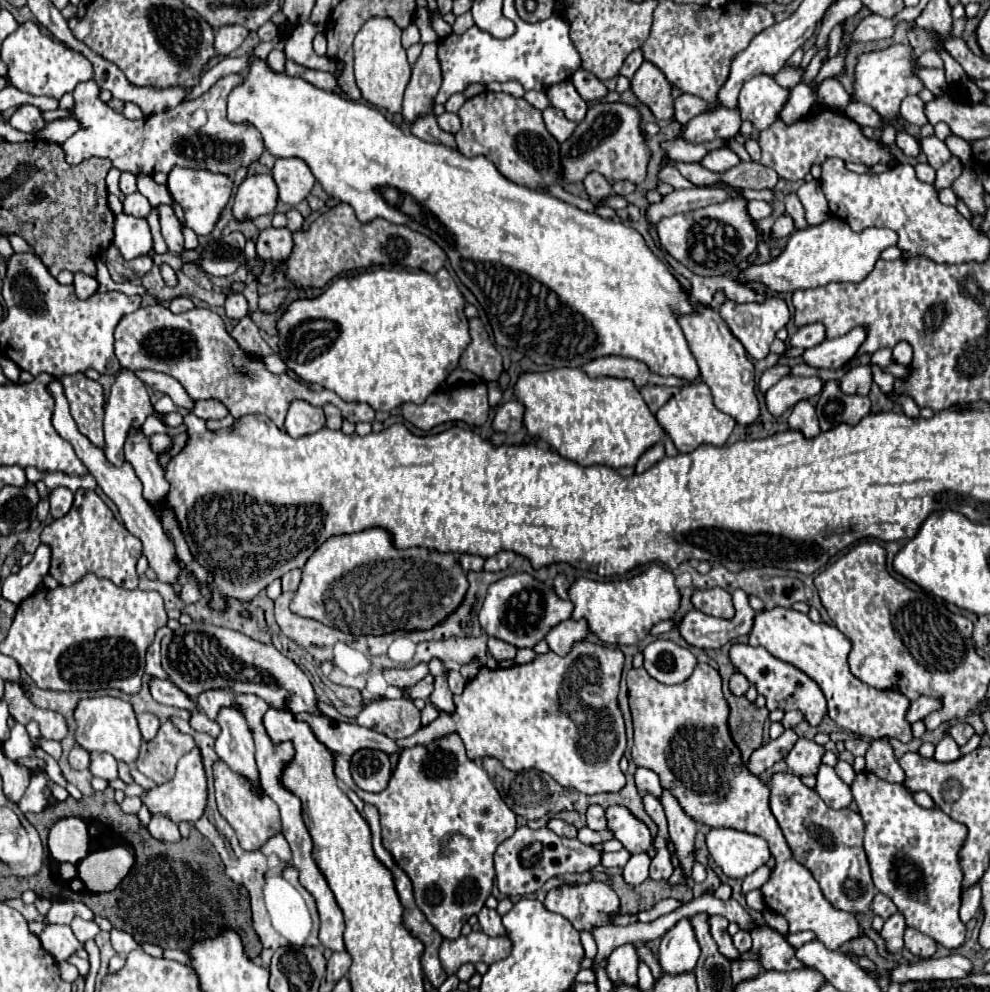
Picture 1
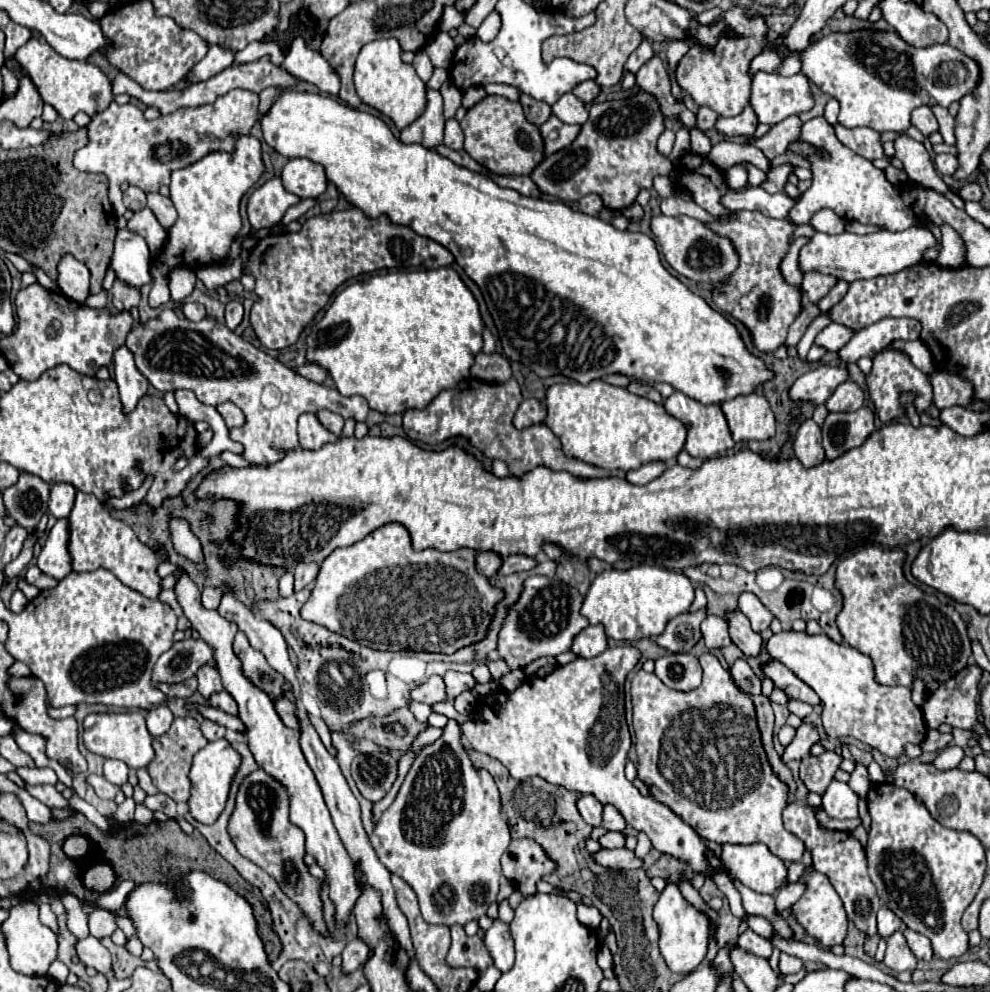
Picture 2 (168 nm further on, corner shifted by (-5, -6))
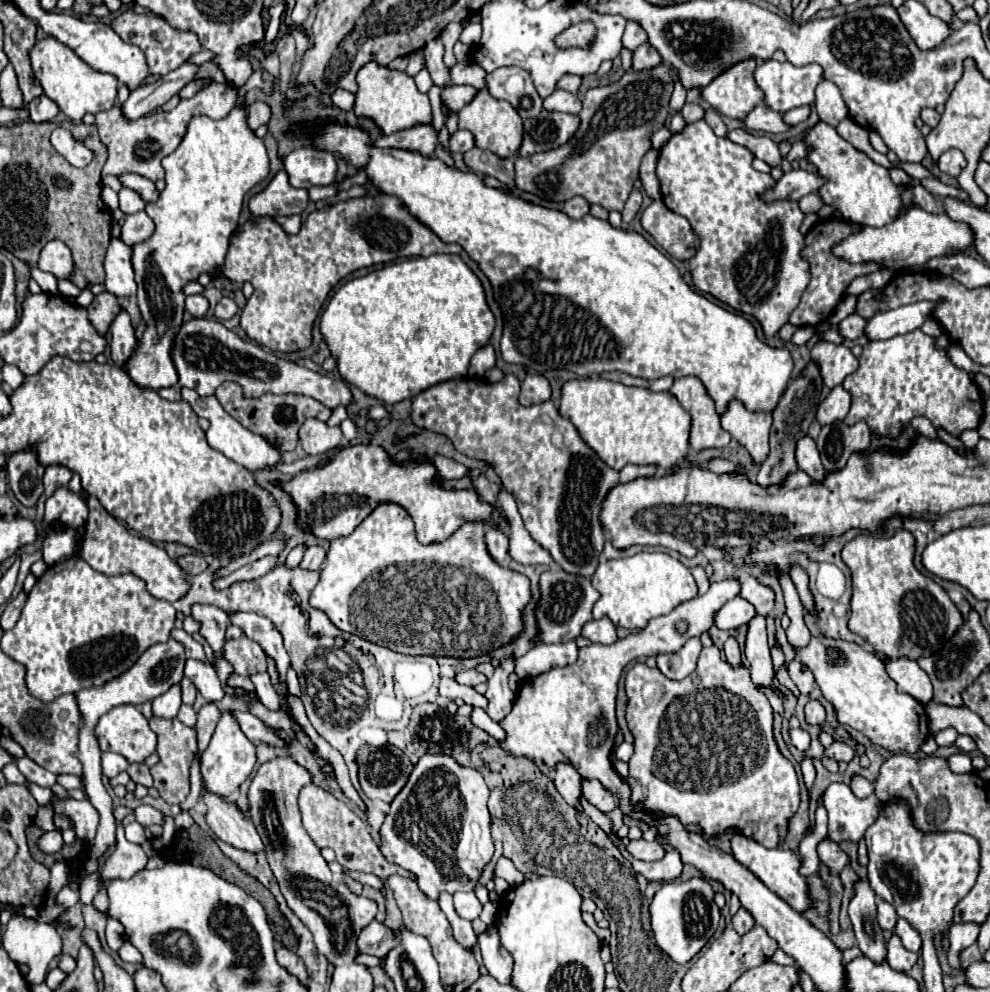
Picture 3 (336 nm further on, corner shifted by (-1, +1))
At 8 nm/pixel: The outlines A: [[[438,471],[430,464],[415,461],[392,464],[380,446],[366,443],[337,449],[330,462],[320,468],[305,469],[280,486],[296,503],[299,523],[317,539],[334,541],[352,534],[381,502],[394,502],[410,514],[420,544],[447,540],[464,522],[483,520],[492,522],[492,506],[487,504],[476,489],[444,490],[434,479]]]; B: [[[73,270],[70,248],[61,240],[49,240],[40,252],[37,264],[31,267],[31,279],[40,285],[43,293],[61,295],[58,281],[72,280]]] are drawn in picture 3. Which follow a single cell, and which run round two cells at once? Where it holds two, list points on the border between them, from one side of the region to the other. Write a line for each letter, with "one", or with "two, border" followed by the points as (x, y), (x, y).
A: one
B: two, border (35, 265), (44, 271), (49, 271), (58, 279)

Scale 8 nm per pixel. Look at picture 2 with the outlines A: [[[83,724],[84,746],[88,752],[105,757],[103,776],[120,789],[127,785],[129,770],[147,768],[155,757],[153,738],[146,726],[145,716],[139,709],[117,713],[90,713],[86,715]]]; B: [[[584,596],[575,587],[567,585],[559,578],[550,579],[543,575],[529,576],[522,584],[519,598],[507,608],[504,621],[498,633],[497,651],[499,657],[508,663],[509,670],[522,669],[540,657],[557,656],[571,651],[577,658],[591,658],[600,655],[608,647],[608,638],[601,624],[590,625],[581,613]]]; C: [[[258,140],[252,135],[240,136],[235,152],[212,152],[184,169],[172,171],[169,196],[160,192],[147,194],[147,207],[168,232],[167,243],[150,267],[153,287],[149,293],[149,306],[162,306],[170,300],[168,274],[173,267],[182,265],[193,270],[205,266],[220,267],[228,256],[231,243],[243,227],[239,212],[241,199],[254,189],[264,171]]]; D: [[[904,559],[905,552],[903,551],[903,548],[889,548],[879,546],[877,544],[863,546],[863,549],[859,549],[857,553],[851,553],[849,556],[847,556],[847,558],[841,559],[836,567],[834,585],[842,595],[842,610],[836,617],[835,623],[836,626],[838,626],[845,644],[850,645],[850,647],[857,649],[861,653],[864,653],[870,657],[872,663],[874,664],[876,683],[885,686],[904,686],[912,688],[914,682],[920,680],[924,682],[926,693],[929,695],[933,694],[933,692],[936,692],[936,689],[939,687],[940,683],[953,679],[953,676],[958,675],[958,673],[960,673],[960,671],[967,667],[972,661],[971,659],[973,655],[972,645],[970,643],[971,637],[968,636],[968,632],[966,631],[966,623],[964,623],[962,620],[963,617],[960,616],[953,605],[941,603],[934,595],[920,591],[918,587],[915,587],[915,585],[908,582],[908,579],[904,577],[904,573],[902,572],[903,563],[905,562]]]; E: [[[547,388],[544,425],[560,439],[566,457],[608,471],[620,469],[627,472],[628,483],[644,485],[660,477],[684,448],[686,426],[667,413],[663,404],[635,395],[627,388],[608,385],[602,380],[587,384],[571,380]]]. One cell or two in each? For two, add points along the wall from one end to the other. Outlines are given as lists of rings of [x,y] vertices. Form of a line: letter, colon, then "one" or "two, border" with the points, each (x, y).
A: two, border (106, 759), (118, 758), (129, 769)
B: two, border (589, 625), (585, 626), (572, 639), (569, 650)
C: two, border (169, 195), (175, 208), (176, 219), (168, 229), (168, 232)
D: one
E: two, border (668, 464), (659, 459), (649, 460), (637, 468), (626, 471)

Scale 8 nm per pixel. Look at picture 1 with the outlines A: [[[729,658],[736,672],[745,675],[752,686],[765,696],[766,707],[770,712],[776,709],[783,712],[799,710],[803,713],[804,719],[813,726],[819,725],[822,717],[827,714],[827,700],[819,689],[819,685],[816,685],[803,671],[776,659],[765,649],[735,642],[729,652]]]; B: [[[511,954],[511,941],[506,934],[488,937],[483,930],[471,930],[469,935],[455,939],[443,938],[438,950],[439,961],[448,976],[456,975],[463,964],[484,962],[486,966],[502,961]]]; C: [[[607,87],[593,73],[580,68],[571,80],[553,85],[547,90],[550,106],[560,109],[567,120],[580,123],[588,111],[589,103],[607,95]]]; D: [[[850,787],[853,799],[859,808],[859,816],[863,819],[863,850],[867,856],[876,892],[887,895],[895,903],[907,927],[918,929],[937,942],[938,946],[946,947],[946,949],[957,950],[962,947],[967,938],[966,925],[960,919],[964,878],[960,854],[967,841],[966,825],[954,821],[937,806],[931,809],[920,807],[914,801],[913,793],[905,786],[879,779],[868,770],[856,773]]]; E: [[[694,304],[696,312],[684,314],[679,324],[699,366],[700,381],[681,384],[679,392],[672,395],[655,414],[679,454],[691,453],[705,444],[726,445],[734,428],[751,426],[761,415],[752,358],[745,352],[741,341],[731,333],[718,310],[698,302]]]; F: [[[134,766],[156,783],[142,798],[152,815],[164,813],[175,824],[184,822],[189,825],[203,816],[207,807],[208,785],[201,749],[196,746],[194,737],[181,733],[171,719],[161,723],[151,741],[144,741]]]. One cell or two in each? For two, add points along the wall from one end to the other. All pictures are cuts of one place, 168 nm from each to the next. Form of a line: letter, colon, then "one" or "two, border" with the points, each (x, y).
A: one
B: one
C: two, border (571, 80), (576, 92), (588, 103)
D: one
E: two, border (700, 381), (703, 381), (708, 386), (713, 403), (729, 416), (737, 426)
F: two, border (195, 746), (178, 759), (172, 777), (166, 782), (156, 785)

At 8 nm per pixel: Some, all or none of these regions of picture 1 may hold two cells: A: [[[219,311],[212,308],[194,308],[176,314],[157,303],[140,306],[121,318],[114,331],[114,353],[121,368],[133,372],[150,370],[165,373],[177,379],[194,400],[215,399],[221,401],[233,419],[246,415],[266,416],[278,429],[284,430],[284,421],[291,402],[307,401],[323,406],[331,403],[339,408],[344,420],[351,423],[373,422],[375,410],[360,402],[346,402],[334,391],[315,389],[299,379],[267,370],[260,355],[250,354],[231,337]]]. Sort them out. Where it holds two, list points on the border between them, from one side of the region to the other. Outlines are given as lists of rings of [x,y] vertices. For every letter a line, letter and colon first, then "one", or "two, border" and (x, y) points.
A: one

